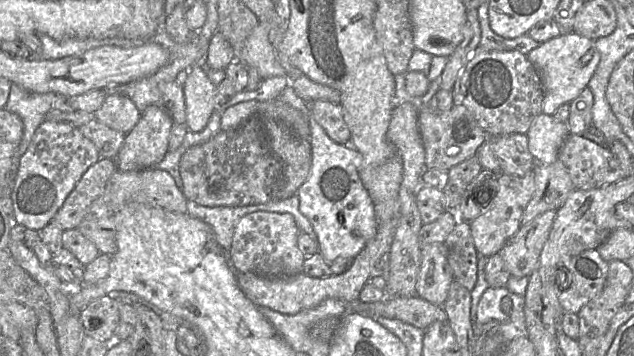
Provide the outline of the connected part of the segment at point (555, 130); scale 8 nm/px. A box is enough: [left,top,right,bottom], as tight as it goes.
[526,112,568,164]

